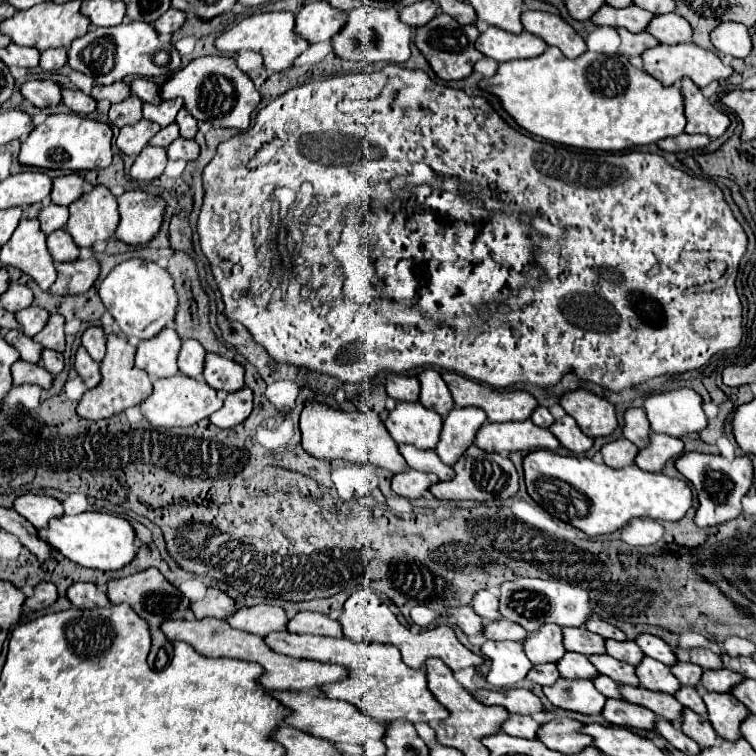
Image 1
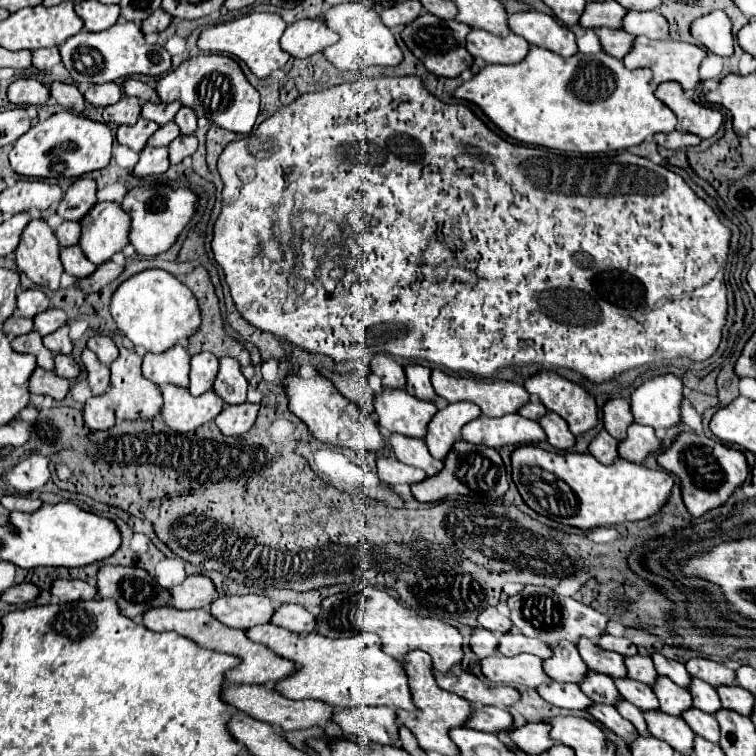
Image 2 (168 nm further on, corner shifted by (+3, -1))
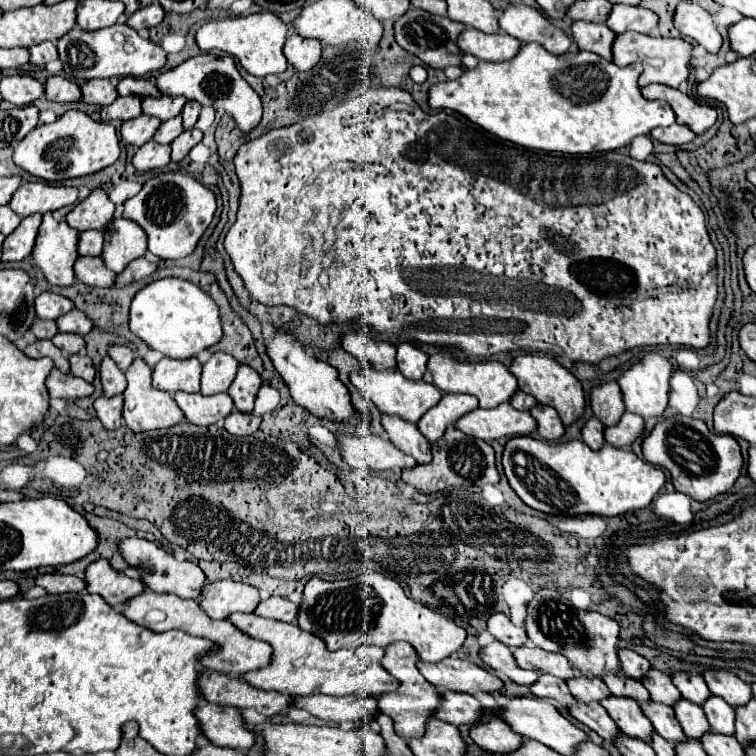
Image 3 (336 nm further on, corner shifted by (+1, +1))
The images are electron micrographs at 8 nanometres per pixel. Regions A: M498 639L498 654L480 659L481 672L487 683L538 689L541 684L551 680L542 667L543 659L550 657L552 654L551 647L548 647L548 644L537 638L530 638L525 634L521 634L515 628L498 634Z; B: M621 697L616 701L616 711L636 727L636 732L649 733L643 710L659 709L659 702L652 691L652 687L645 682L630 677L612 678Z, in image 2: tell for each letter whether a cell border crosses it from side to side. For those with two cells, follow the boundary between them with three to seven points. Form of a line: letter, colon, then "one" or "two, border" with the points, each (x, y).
A: two, border (498, 654), (508, 656), (526, 652), (542, 659)
B: two, border (621, 697), (631, 701), (641, 711)

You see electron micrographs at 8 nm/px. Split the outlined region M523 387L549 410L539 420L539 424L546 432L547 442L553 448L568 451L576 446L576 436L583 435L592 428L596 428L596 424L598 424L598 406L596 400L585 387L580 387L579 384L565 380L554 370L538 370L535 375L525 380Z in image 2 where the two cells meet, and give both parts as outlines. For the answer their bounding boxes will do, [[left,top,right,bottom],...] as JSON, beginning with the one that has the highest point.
[[523,370,598,436],[539,411,576,451]]

